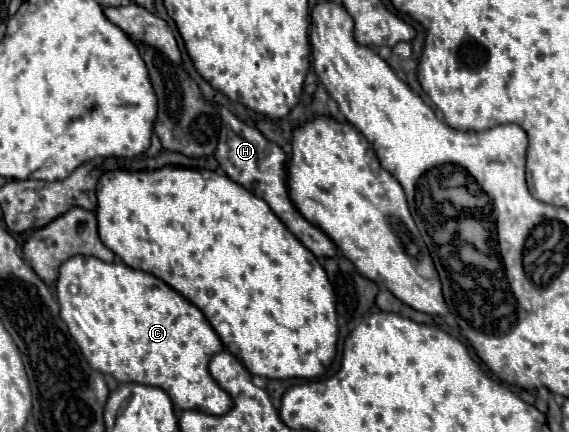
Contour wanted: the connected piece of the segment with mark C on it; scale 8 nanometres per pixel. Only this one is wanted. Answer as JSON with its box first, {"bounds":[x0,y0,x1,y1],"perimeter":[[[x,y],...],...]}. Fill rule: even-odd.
{"bounds":[56,256,233,414],"perimeter":[[[73,256],[59,270],[59,276],[56,282],[56,294],[59,304],[61,304],[61,318],[67,324],[71,336],[79,344],[79,348],[81,348],[83,356],[87,358],[87,362],[91,364],[91,368],[95,368],[95,370],[99,370],[103,374],[111,374],[119,382],[137,382],[137,384],[159,386],[159,388],[163,388],[171,396],[171,400],[173,400],[173,404],[175,404],[177,410],[199,410],[199,412],[205,412],[205,414],[225,414],[225,412],[231,410],[231,406],[233,406],[231,396],[209,374],[209,360],[211,360],[211,356],[223,350],[221,338],[217,336],[217,332],[213,332],[213,326],[207,322],[207,318],[203,316],[203,312],[193,302],[189,302],[183,294],[179,294],[177,290],[173,290],[171,286],[167,286],[157,276],[153,276],[149,272],[143,272],[143,270],[133,270],[127,264],[109,264],[109,262],[103,262],[103,260],[95,258],[95,256]]]}

